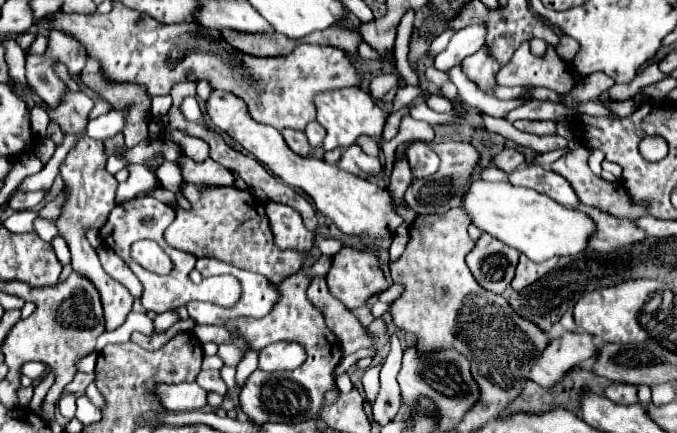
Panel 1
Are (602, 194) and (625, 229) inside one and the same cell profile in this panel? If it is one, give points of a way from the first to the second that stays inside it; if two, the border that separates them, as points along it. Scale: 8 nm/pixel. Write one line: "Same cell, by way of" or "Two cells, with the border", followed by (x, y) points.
Two cells, with the border (580, 203), (587, 206), (595, 206), (595, 208), (604, 210), (613, 216), (628, 218), (633, 221)

